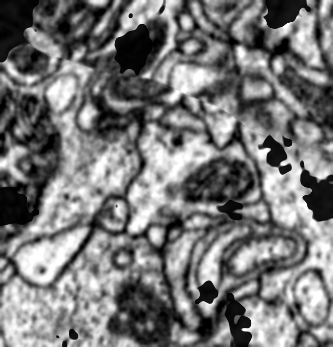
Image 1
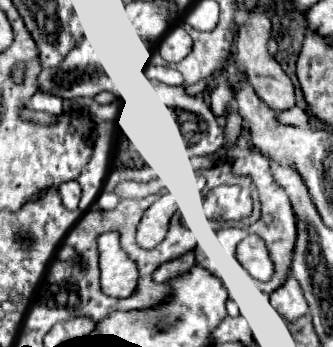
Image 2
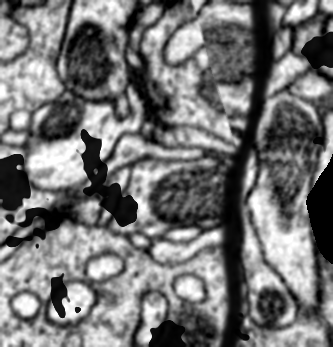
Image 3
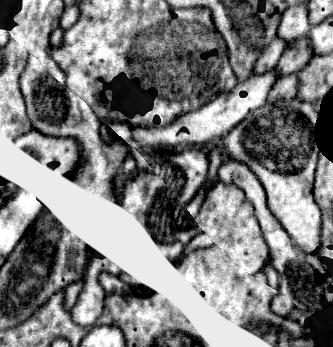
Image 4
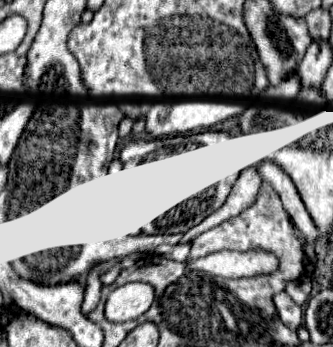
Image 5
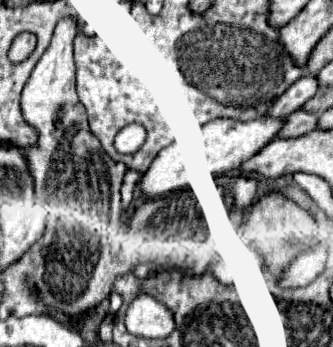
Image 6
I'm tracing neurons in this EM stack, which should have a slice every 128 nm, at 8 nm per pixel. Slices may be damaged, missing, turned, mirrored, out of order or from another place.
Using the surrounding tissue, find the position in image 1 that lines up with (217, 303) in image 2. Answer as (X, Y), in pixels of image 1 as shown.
(280, 334)

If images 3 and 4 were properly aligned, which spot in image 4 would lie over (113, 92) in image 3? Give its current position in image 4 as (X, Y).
(84, 112)

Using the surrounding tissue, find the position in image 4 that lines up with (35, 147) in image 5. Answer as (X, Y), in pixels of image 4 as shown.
(19, 250)

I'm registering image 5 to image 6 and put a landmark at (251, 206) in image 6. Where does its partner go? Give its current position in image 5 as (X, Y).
(226, 202)

